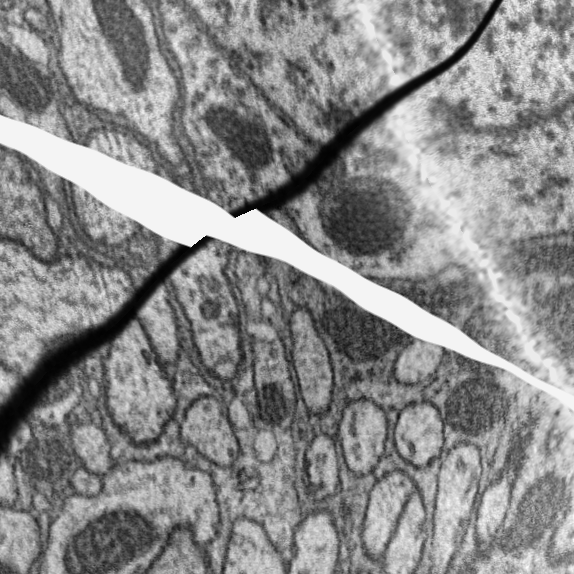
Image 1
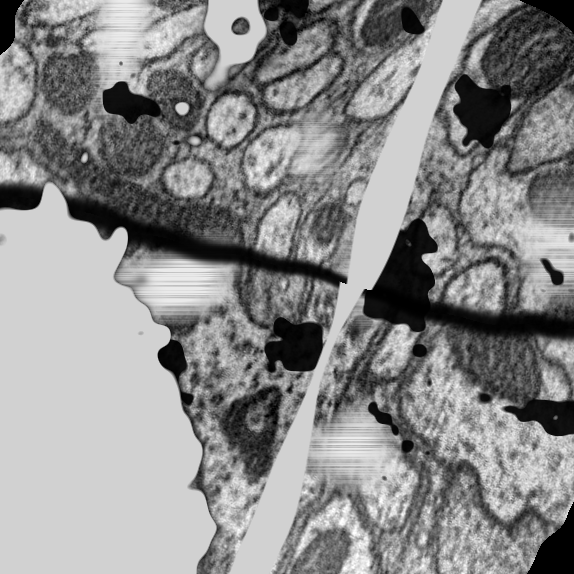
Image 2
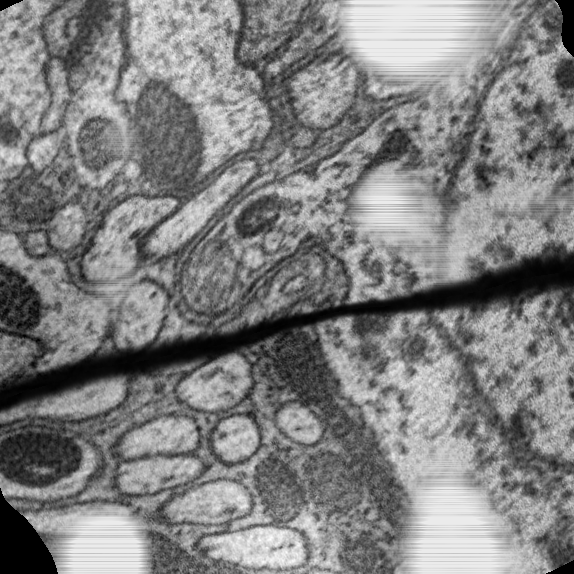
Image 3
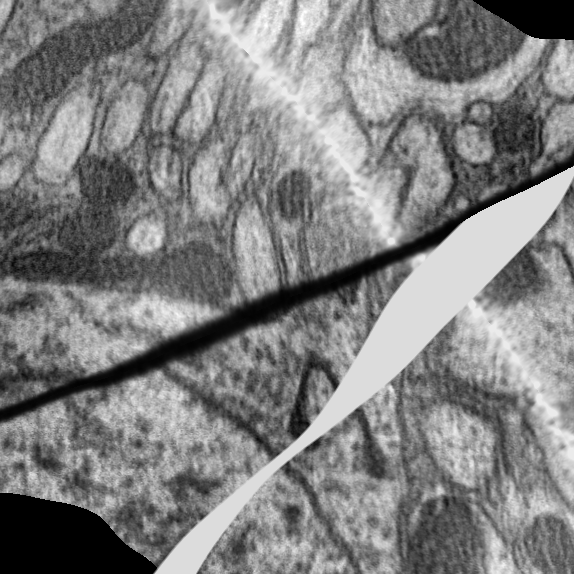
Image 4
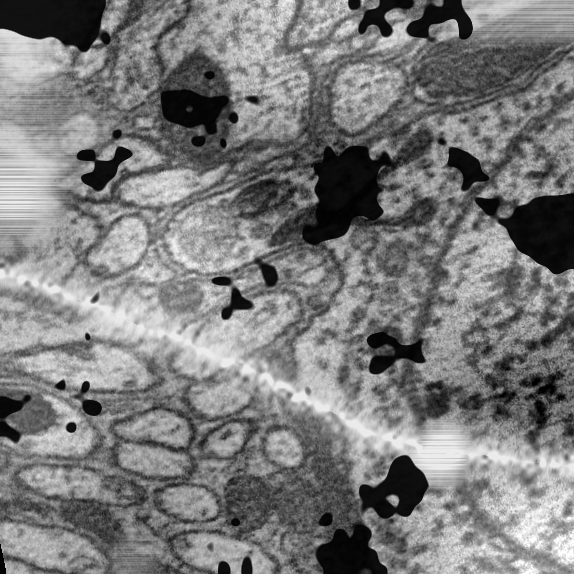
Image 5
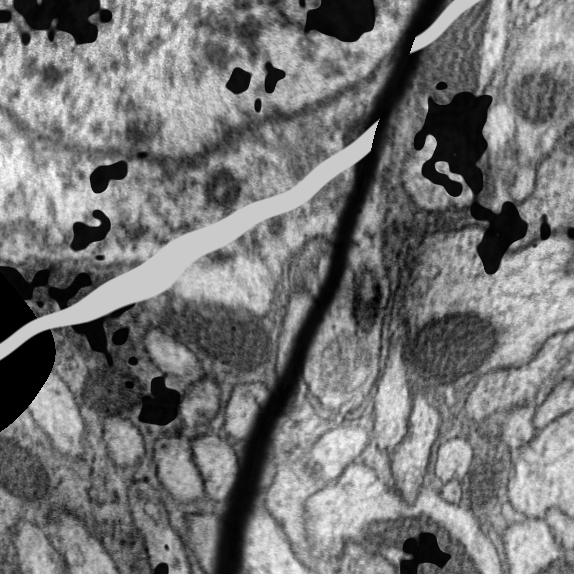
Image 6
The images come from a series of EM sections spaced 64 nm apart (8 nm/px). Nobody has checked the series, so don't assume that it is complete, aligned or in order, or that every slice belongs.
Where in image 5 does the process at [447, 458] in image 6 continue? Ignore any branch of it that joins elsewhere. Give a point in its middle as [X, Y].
[81, 133]

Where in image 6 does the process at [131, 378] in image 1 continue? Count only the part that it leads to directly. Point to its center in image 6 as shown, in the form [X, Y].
[409, 464]

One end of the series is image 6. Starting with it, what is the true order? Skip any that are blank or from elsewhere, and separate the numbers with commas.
6, 5, 4, 3, 2, 1

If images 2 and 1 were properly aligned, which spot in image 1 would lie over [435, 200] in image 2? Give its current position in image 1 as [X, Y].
[237, 468]

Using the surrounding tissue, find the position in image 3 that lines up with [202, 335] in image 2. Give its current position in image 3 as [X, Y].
[394, 285]

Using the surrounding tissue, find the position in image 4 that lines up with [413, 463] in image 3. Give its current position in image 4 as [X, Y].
[53, 296]

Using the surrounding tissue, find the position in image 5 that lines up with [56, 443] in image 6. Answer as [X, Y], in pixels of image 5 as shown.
[203, 562]

